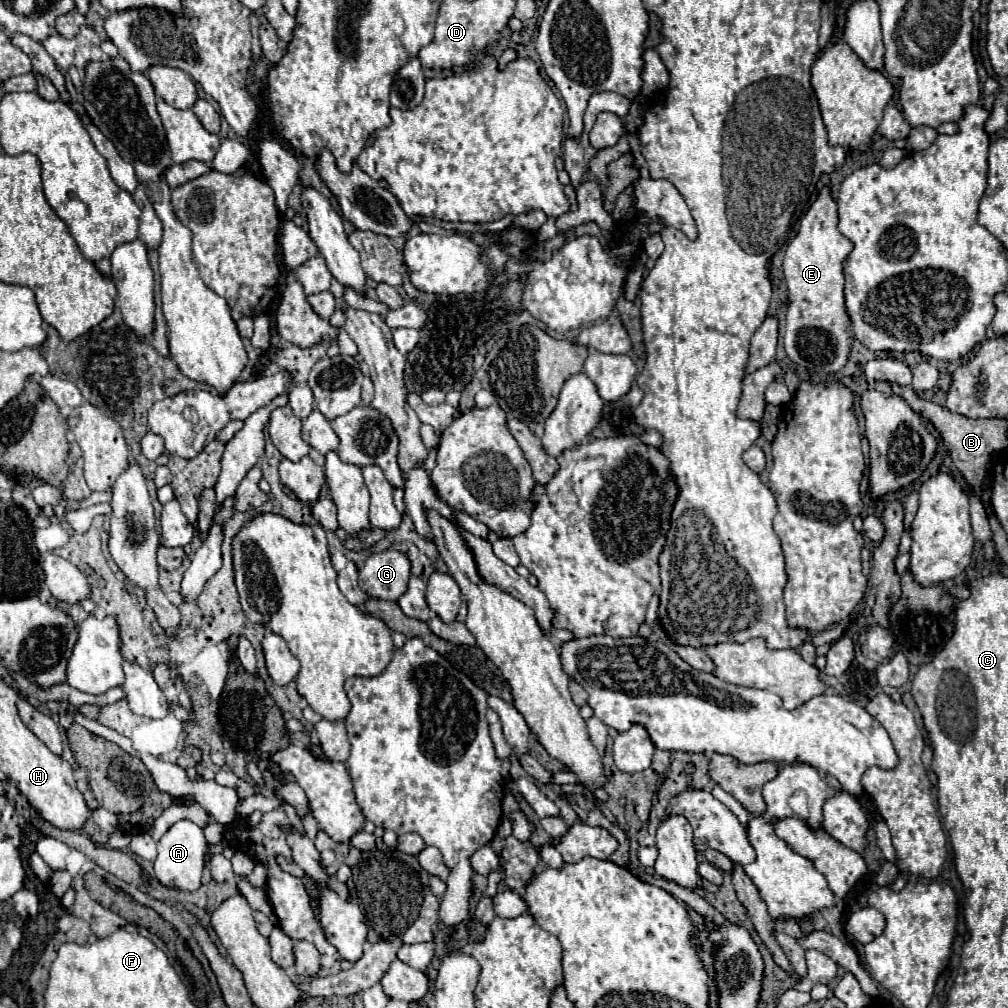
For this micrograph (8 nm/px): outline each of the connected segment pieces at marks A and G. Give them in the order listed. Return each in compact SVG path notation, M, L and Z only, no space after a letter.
M178 821L174 823L164 837L158 841L158 857L154 861L154 877L164 885L164 887L174 887L180 891L196 891L200 887L202 879L202 869L204 869L204 849L206 849L206 839L204 833L198 825L192 821Z
M400 551L374 553L358 569L358 579L370 597L396 601L408 587L410 561Z

